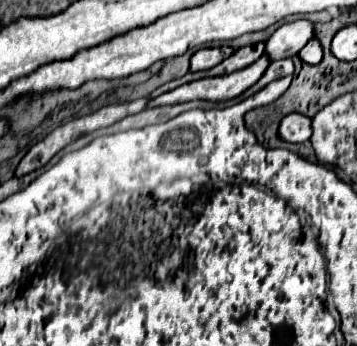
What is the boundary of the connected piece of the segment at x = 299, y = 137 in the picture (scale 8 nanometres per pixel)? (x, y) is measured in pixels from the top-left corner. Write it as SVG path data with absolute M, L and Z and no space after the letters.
M289 114L287 118L283 118L279 134L285 142L293 144L307 142L311 138L311 120L303 114Z

